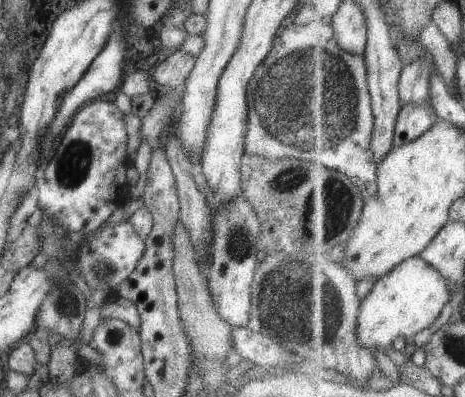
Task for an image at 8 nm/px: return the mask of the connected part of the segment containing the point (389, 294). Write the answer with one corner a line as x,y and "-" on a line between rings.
421,256
409,257
370,288
357,318
357,338
367,350
385,352
391,345
410,341
415,334
429,328
449,300
449,280

